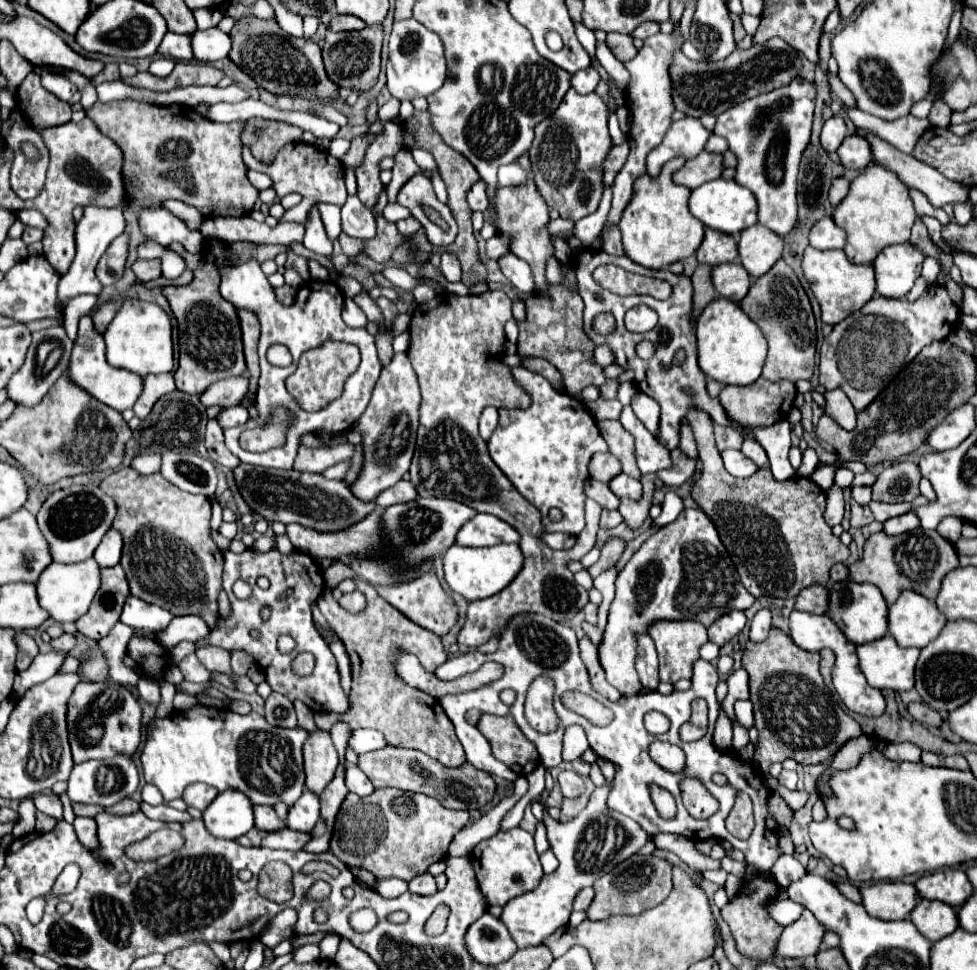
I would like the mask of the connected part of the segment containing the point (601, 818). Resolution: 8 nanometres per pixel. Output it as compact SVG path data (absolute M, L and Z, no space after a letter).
M609 782L597 786L595 792L591 794L587 808L565 824L553 820L548 814L548 809L543 807L543 822L547 826L547 838L551 842L551 850L559 860L559 868L553 874L545 874L535 890L511 898L503 906L501 922L507 926L517 948L543 944L543 940L551 936L551 932L555 932L557 928L569 922L573 898L581 888L593 886L593 882L599 876L611 872L619 862L627 860L639 848L643 848L647 840L653 840L653 836L643 832L643 828L639 828L635 820L615 818L615 814L605 804L607 794L609 794Z

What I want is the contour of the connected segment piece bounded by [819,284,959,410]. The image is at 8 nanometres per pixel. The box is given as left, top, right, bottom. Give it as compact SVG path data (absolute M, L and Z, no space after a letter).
M937 284L927 286L925 294L915 302L909 302L907 298L871 298L859 312L853 312L843 322L833 326L829 338L823 340L819 384L825 390L841 388L853 402L855 410L863 410L883 390L885 380L893 378L903 364L909 364L921 348L943 340L955 326L957 318L957 306L953 306L943 286Z

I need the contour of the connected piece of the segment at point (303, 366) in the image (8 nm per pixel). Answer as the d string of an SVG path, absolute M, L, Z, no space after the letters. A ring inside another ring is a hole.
M325 342L319 348L307 350L301 360L297 370L285 380L287 392L295 398L301 410L305 412L317 412L319 408L325 408L331 400L335 400L341 394L341 386L345 378L355 372L360 363L361 357L357 346L353 344L343 344L343 342Z

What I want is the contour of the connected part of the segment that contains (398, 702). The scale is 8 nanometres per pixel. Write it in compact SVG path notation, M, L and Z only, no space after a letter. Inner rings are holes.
M355 578L355 584L367 598L367 608L361 614L355 616L347 614L347 611L333 598L332 593L322 593L316 602L327 624L343 640L347 654L351 658L351 672L353 672L353 688L349 694L351 708L343 714L315 712L316 725L321 729L330 730L336 722L344 721L351 724L353 730L373 728L385 736L389 746L419 750L449 768L463 766L467 762L465 750L459 744L459 738L455 736L455 728L451 720L447 720L447 714L443 712L441 704L429 694L403 684L391 670L393 650L403 648L419 656L425 670L435 672L435 668L447 660L447 652L441 644L441 638L417 626L401 612L397 612L397 608L385 602L369 582Z

